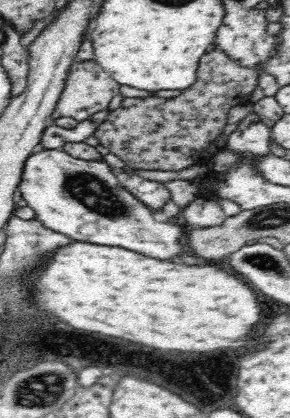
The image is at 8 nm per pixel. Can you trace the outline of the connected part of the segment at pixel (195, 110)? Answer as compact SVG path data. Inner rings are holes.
M214 50L202 58L198 68L198 80L194 86L190 86L175 98L124 98L118 109L107 114L106 120L98 126L94 136L103 151L124 160L130 171L182 170L192 164L209 164L211 157L203 153L204 149L222 132L230 109L250 102L258 80L259 75L252 65L242 65L224 50Z

